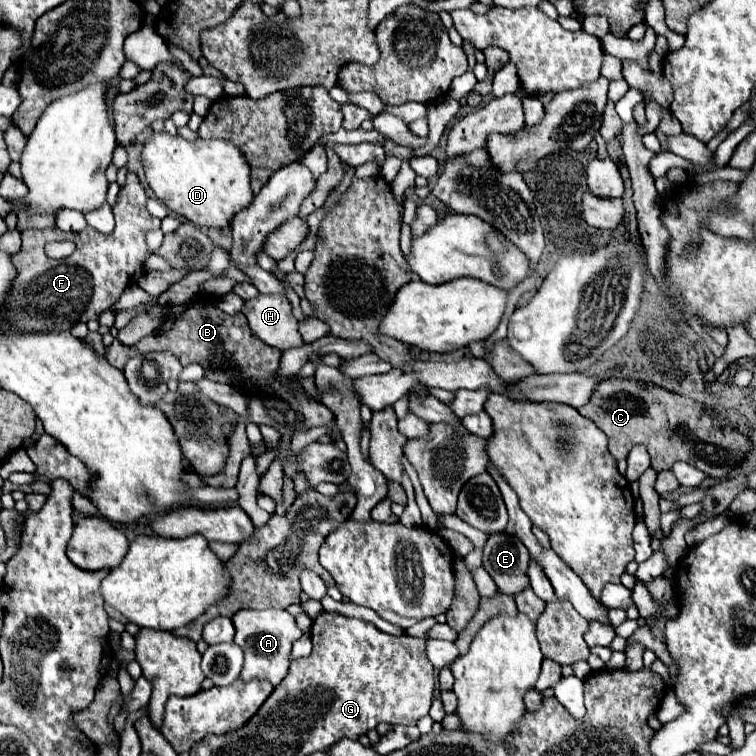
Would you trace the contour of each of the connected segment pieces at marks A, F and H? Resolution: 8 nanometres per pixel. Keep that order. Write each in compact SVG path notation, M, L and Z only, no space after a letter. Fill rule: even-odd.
M241 609L231 617L231 621L237 631L235 643L245 651L245 665L241 671L241 679L243 681L267 679L269 683L279 685L289 669L291 645L303 635L295 623L295 617L289 615L285 609L267 609L267 611Z
M127 173L127 183L113 205L113 233L105 235L93 227L85 227L79 233L65 233L59 229L23 231L23 247L19 253L11 255L17 277L13 279L13 289L9 289L9 299L5 299L5 321L21 331L51 333L57 329L59 333L61 329L71 329L75 323L99 319L99 315L107 311L131 283L133 273L143 267L143 259L149 255L145 231L159 229L161 225L161 221L147 211L145 201L147 195L139 179L135 173ZM49 241L73 241L75 251L61 261L51 259L45 255L45 243Z
M259 295L257 299L249 299L245 301L243 315L247 317L251 331L265 345L285 351L305 343L285 295Z

